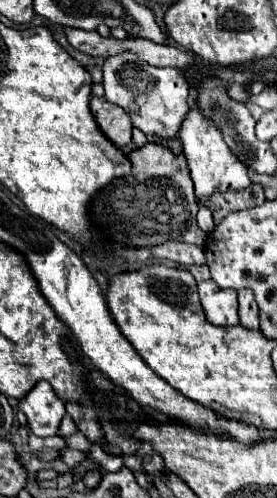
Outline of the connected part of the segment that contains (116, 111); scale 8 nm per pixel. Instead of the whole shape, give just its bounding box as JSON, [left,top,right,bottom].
[91,98,133,148]

